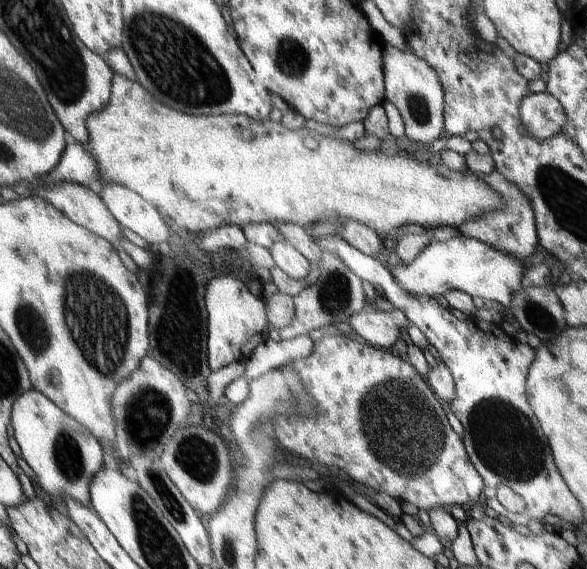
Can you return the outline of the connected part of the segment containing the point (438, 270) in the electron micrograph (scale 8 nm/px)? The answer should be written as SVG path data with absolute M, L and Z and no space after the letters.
M459 233L446 242L433 240L410 264L398 264L390 274L408 294L428 294L438 298L446 290L459 290L472 298L491 300L508 308L512 294L522 287L524 272L525 268L518 258Z

